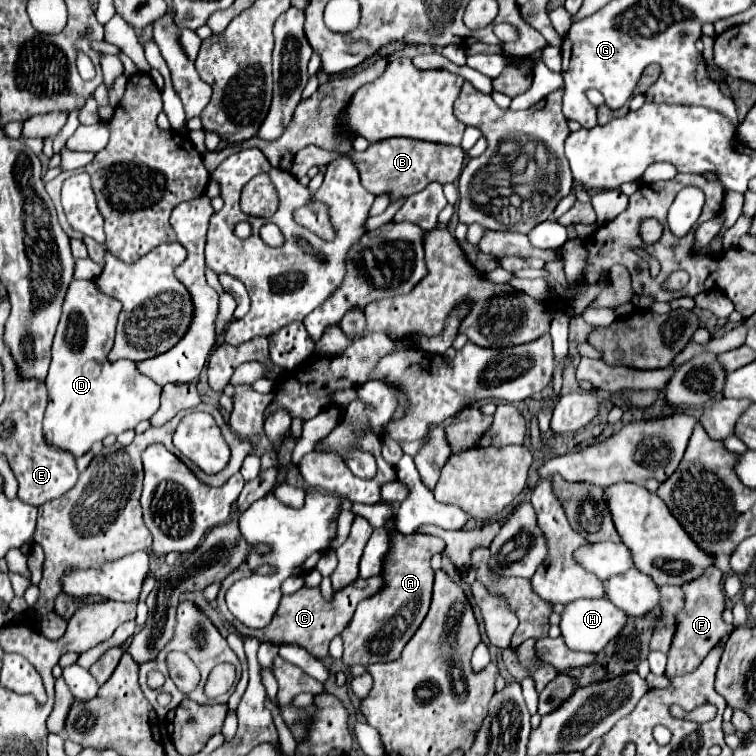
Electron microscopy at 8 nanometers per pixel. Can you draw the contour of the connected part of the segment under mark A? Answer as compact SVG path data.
M394 533L392 549L386 553L382 577L384 577L384 589L376 595L364 599L350 625L342 631L344 641L344 665L372 665L372 663L388 663L400 657L404 645L408 639L416 633L420 623L424 621L430 597L432 597L432 583L434 583L434 571L430 567L430 559L434 553L442 553L446 543L440 537L432 535L402 535Z

